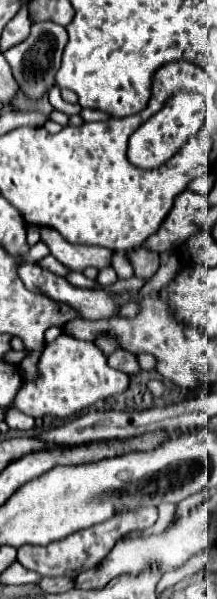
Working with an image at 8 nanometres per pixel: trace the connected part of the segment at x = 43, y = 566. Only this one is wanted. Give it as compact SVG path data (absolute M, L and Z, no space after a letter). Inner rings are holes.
M138 509L138 513L122 513L122 517L112 517L112 521L104 521L100 525L82 529L78 533L72 533L70 537L62 539L62 541L54 541L50 545L22 545L22 549L18 549L18 563L24 569L36 571L42 577L68 577L68 579L76 579L80 573L84 573L86 569L92 569L94 565L100 565L102 559L112 551L112 547L116 545L116 541L126 535L128 531L134 529L146 529L152 527L158 519L158 511L156 509Z

